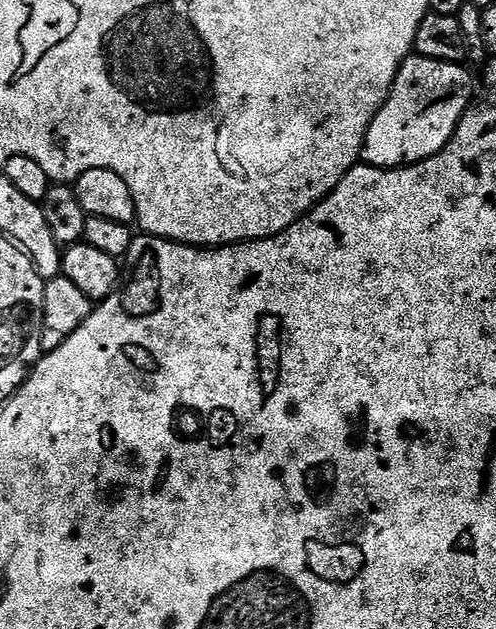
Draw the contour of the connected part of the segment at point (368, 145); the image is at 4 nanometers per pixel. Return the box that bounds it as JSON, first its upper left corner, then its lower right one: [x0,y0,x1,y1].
[362,53,477,167]

